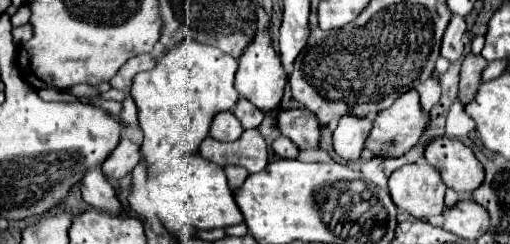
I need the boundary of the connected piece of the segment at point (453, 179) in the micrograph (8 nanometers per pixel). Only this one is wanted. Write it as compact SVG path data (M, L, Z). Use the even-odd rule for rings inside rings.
M437 137L429 141L425 147L425 159L457 193L475 191L485 177L477 157L461 141L451 141L447 137Z

